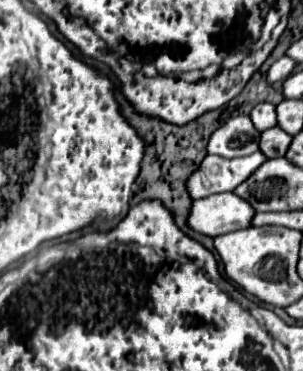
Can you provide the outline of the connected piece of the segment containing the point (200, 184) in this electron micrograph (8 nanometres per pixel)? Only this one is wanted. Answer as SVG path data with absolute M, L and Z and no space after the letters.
M254 152L246 158L220 158L220 156L206 156L200 168L190 176L188 180L188 192L194 200L206 198L210 194L220 192L232 192L236 186L240 186L262 162L268 158L262 152Z

